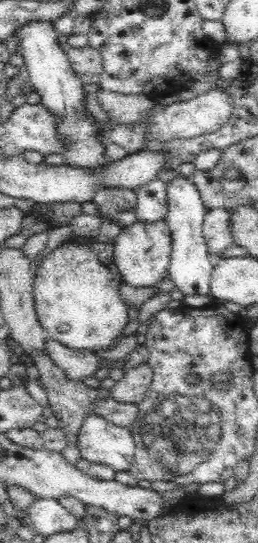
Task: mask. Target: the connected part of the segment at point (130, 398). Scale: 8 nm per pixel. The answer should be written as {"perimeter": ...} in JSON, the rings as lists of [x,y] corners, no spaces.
{"perimeter":[[[146,363],[136,368],[124,369],[124,376],[110,390],[115,401],[139,405],[152,384],[153,370]]]}

